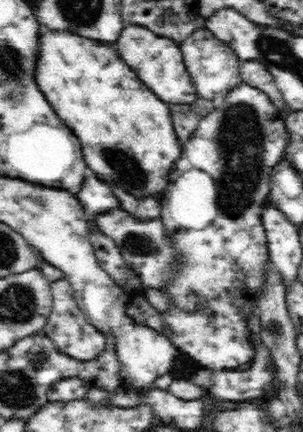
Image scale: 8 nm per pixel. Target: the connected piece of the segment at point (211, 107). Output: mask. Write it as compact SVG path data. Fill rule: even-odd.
M202 97L196 98L191 104L170 104L170 113L176 136L184 144L187 139L198 129L198 123L202 117L212 113L218 106L218 102Z

